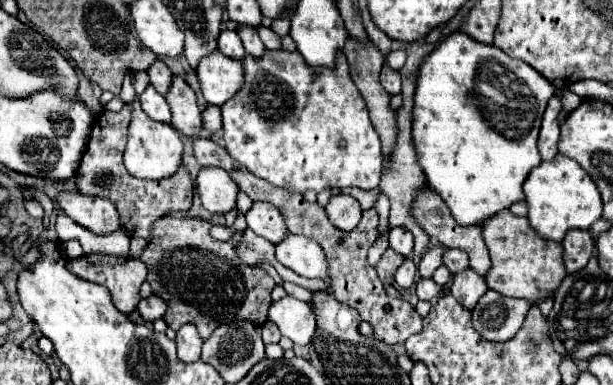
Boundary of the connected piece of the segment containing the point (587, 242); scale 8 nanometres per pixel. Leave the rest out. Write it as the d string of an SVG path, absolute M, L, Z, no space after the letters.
M569 230L561 246L563 246L563 264L569 274L585 268L585 264L593 256L593 238L587 230Z

